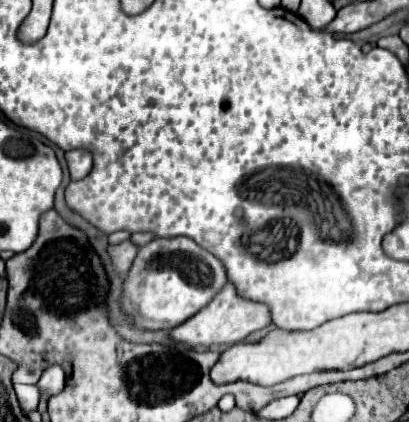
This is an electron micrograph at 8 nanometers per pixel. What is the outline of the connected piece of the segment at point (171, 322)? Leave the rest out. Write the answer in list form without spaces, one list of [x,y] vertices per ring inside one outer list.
[[[186,236],[154,238],[142,246],[124,282],[122,308],[142,330],[172,330],[204,308],[226,282],[224,264]]]

